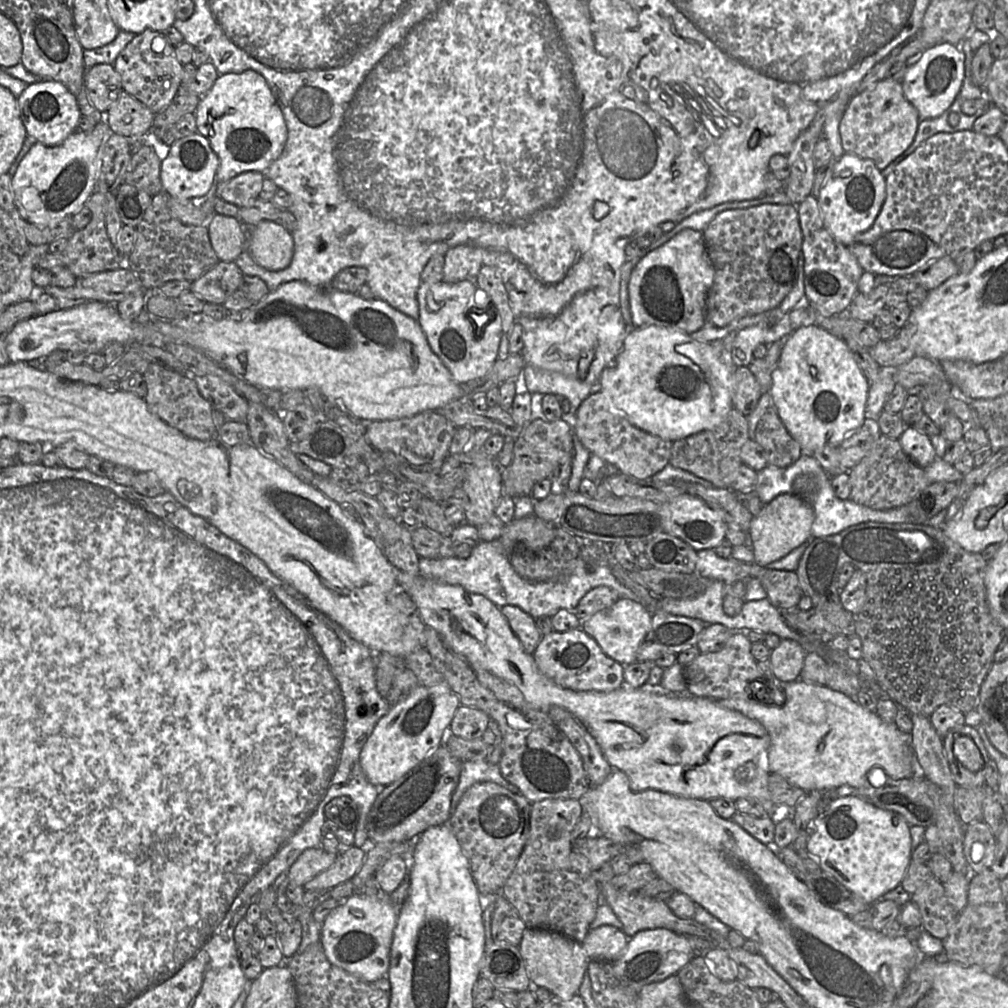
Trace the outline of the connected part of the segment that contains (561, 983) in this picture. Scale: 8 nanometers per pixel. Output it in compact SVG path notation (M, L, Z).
M526 928L519 950L532 987L546 988L562 1000L570 1000L578 994L588 963L591 960L582 943L555 931Z

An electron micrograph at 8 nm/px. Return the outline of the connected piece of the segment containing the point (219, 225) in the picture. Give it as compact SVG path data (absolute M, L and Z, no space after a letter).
M213 214L208 220L208 234L220 261L235 261L244 251L244 225L233 217Z

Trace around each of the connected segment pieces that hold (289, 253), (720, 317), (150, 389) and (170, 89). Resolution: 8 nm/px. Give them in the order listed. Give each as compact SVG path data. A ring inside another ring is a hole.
M262 220L253 229L248 252L266 270L283 270L293 258L293 236L276 221Z
M762 204L725 210L714 217L702 234L715 271L713 285L706 298L706 320L716 327L779 307L799 278L804 280L803 234L794 204Z
M151 363L143 375L147 386L144 400L152 413L189 438L208 441L218 437L213 419L214 408L200 394L193 376L162 363Z
M145 30L135 35L119 53L113 66L121 77L122 89L154 114L166 108L178 94L183 65L176 58L175 47L163 32Z

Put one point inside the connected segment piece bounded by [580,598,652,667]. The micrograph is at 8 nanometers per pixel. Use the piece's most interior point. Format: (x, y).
(619, 630)

